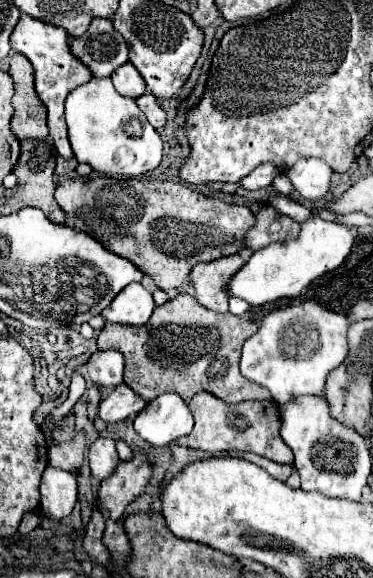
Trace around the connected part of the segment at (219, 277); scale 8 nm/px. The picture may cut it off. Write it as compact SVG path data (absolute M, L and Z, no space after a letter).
M236 253L236 255L220 257L218 261L198 263L196 267L192 267L190 277L194 285L194 297L200 301L200 305L216 313L226 313L228 297L224 295L224 285L242 265L244 259Z

